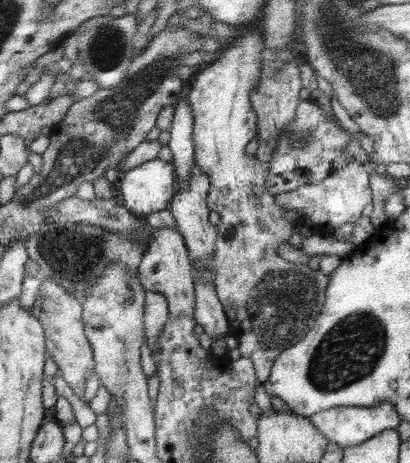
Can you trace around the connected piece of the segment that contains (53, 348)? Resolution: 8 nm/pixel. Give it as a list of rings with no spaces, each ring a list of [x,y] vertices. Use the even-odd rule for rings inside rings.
[[[42,276],[42,279],[44,281],[40,286],[39,293],[37,293],[36,301],[31,307],[32,313],[40,319],[40,323],[44,326],[49,356],[59,367],[63,379],[71,386],[73,393],[83,401],[85,375],[94,370],[94,361],[91,344],[84,333],[82,302],[73,298],[69,291],[51,278]]]

